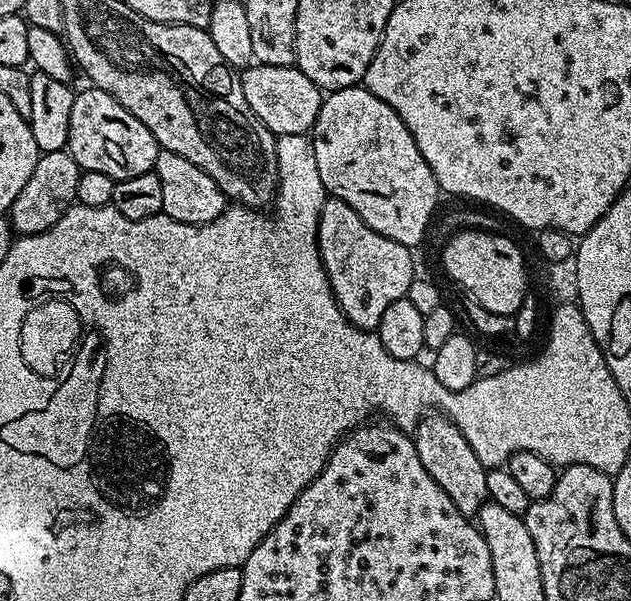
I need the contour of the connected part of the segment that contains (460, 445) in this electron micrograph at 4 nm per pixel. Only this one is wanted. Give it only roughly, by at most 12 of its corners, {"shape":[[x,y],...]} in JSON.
{"shape":[[441,412],[412,431],[424,472],[467,516],[486,505],[487,467]]}

